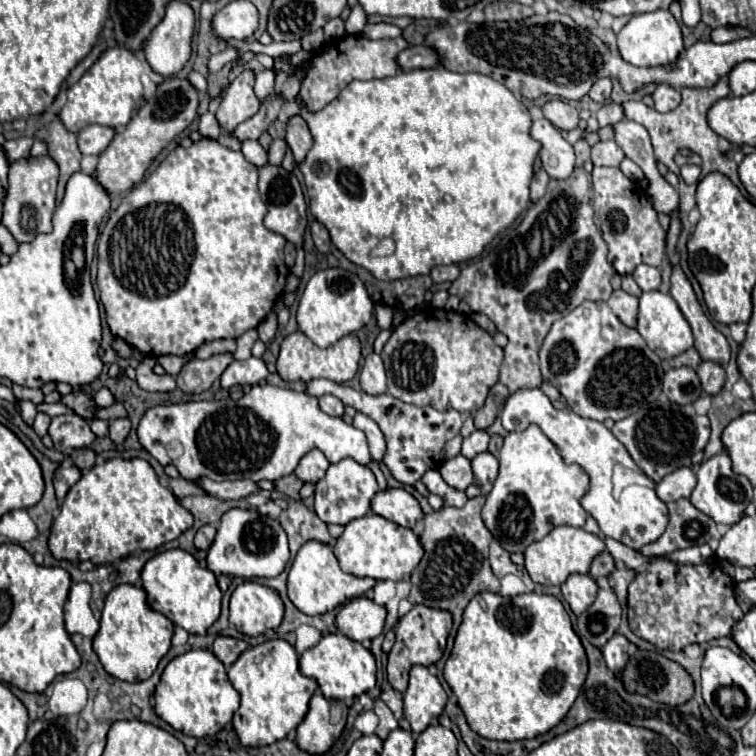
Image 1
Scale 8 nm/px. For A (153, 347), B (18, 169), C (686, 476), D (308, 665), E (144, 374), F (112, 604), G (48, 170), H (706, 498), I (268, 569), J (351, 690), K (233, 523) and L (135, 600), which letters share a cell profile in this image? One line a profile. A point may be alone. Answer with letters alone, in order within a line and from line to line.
A
B G
C
D J
E
F L
H
I K

